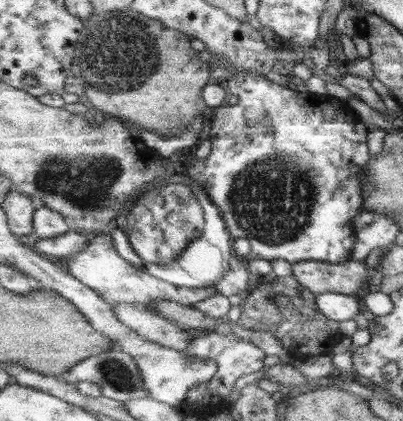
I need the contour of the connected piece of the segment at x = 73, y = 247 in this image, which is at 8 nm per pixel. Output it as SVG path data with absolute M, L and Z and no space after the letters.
M73 227L66 234L60 234L52 238L39 238L34 247L46 257L58 260L70 258L86 248L89 236Z

